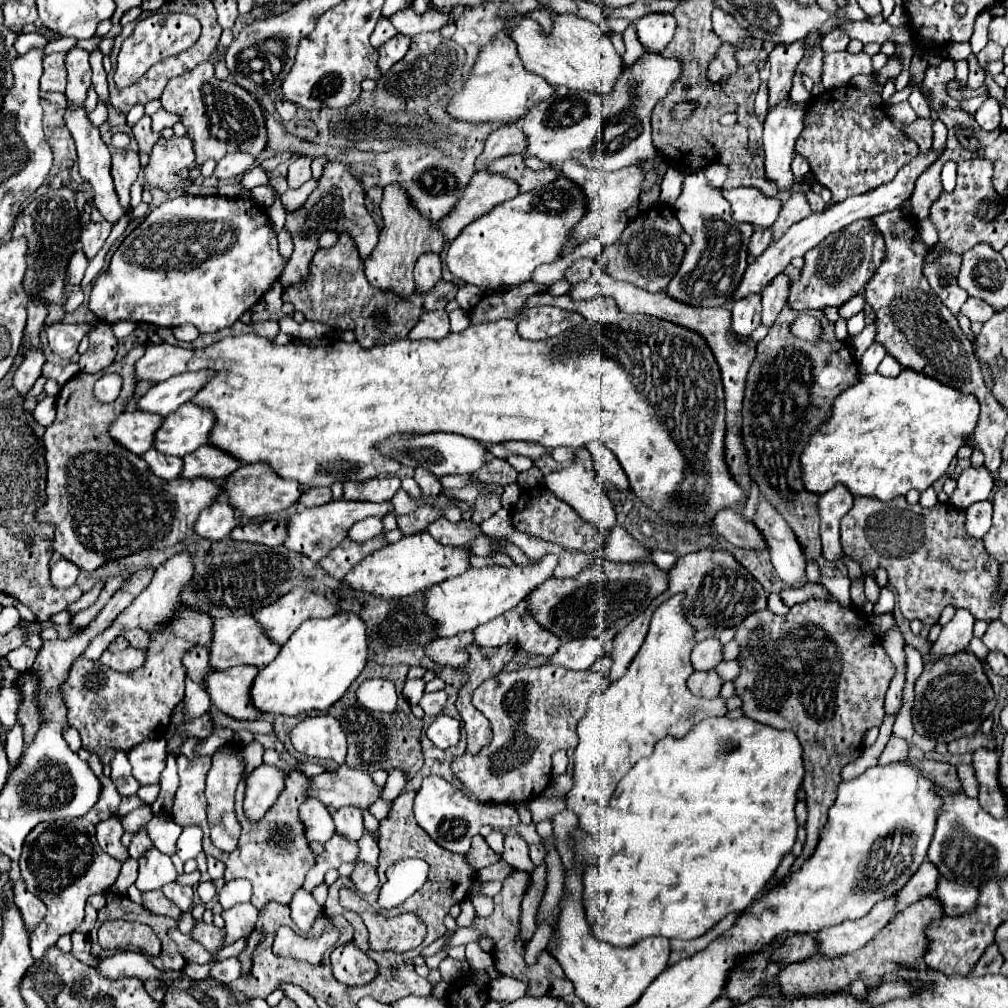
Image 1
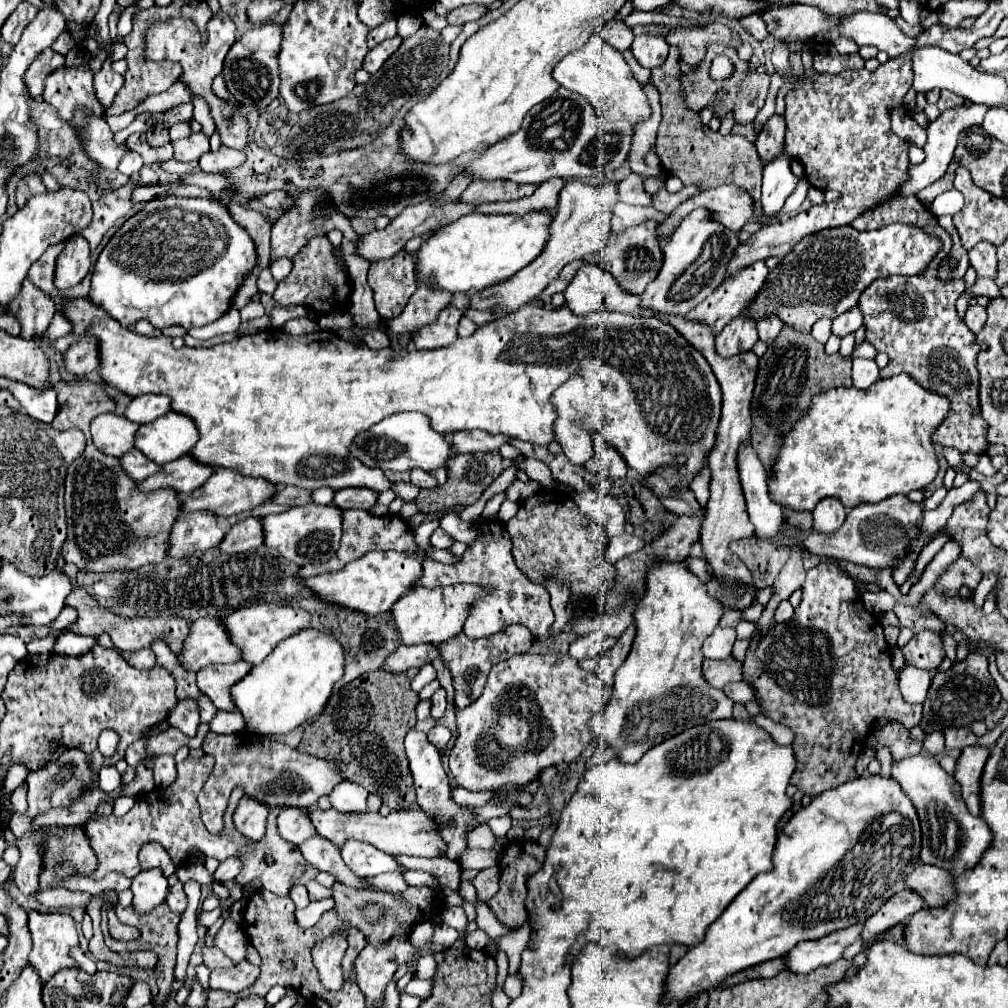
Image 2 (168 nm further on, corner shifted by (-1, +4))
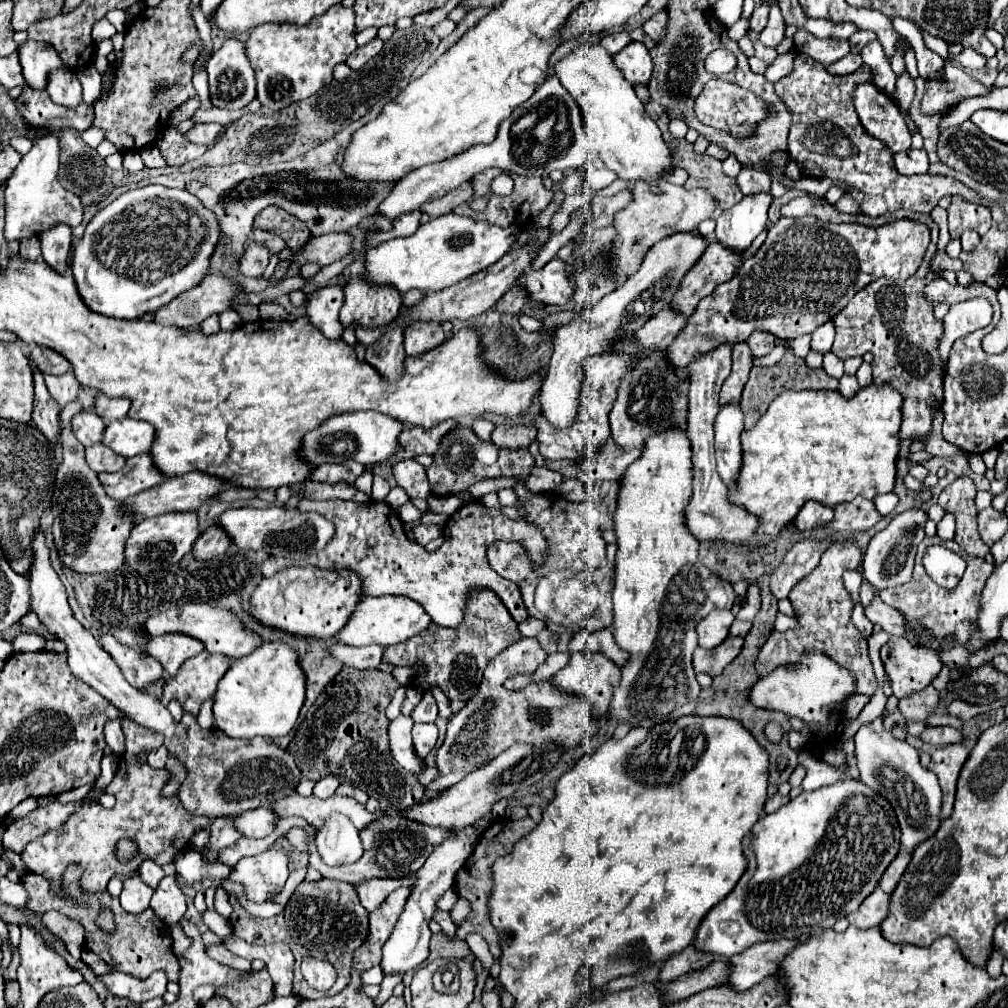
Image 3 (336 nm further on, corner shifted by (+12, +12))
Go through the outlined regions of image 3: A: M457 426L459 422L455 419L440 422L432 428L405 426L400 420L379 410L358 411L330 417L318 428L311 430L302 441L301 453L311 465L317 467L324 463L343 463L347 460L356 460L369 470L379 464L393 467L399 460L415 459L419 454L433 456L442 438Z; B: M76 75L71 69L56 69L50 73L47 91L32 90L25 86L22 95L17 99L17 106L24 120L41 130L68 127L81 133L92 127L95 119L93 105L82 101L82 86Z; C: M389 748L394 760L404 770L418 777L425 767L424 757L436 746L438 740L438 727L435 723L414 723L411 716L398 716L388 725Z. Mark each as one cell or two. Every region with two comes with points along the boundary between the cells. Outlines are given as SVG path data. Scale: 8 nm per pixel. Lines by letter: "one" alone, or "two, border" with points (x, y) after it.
A: two, border (406, 426), (400, 434), (400, 451), (382, 464)
B: two, border (47, 91), (47, 94), (55, 103), (66, 107), (73, 107), (82, 101)
C: two, border (414, 723), (410, 732), (413, 749), (423, 758)

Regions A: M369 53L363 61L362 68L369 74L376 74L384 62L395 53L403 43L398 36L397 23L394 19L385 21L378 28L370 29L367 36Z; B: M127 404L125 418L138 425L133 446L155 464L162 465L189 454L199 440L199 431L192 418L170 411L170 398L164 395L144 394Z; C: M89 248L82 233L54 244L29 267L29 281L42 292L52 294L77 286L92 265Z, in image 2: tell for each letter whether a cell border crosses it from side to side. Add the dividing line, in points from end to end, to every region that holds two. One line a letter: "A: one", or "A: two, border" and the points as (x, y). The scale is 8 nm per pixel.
A: two, border (397, 35), (381, 41), (370, 49)
B: two, border (170, 411), (163, 413), (152, 421), (138, 425)
C: two, border (65, 241), (62, 250), (54, 260), (53, 285), (56, 291)

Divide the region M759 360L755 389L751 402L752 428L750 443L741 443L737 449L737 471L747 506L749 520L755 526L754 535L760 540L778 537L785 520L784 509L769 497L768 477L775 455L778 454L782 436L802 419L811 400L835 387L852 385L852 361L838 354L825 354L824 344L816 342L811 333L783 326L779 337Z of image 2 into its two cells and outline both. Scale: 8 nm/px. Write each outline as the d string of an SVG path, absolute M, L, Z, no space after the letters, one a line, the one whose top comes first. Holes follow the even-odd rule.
M783 326L779 337L772 346L768 346L766 354L759 360L755 389L751 402L752 428L750 430L750 444L759 455L766 473L771 472L775 455L778 454L782 436L791 430L795 422L802 419L807 409L810 409L811 400L820 394L835 387L848 388L852 385L852 361L844 359L838 354L825 354L824 344L816 342L811 333L794 330L792 326Z
M750 443L739 445L736 462L749 520L755 526L754 535L772 541L778 537L785 515L784 509L769 497L769 474Z

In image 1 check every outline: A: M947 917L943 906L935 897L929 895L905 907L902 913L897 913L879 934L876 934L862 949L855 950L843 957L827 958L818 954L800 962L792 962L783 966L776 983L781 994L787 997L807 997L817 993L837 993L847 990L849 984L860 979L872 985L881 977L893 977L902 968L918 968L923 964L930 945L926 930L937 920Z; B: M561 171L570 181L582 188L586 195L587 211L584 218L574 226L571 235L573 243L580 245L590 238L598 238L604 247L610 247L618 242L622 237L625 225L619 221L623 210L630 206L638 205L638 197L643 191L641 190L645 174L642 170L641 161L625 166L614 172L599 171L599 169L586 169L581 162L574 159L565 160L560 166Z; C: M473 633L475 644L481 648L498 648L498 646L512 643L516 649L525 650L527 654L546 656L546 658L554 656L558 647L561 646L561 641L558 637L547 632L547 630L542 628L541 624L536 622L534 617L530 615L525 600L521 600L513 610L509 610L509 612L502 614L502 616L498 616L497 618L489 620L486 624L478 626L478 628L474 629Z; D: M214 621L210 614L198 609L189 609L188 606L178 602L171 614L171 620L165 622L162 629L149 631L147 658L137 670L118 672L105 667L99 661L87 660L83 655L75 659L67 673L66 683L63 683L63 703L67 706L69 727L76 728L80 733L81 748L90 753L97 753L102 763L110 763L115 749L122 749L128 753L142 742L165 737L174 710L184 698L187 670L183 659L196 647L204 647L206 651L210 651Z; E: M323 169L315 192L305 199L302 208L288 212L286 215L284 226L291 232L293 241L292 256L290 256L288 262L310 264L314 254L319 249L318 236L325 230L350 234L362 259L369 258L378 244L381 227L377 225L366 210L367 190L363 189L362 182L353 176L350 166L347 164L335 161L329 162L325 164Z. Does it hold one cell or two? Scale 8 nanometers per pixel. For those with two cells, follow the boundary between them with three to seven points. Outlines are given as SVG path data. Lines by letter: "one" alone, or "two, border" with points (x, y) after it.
A: one
B: one
C: one
D: one
E: one

